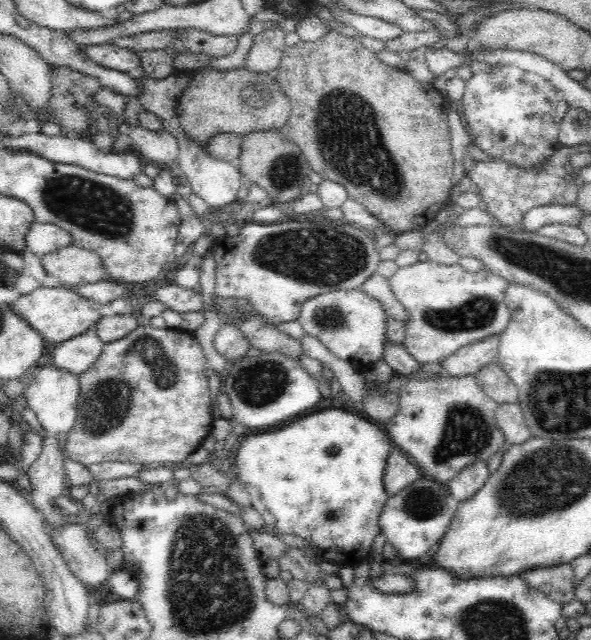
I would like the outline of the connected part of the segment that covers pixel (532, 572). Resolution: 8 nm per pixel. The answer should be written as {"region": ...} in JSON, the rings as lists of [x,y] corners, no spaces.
{"region":[[[569,563],[525,569],[519,574],[529,586],[546,593],[553,601],[564,604],[575,598],[573,570]]]}

